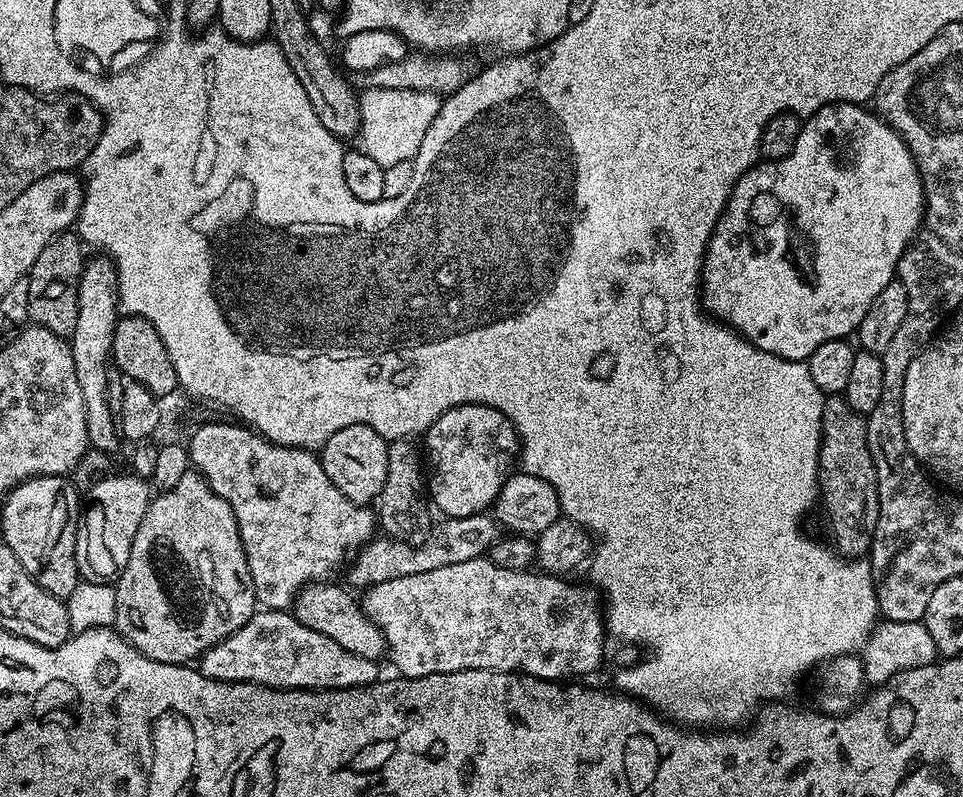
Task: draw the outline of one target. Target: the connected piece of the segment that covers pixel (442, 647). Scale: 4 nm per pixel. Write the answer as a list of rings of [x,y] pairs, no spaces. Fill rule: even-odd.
[[[483,556],[474,558],[470,562],[458,562],[454,566],[441,566],[439,570],[426,570],[426,574],[406,574],[400,578],[390,578],[384,582],[378,582],[372,585],[363,593],[362,596],[362,607],[364,613],[368,615],[378,626],[378,630],[384,636],[384,643],[386,645],[386,656],[387,659],[392,659],[392,664],[397,668],[399,675],[404,678],[422,678],[426,674],[446,674],[447,672],[457,672],[458,670],[488,670],[490,672],[521,672],[525,676],[537,676],[540,680],[555,680],[557,682],[568,682],[573,678],[584,678],[580,676],[588,676],[600,663],[604,660],[604,636],[606,637],[606,620],[602,615],[602,604],[598,599],[597,593],[593,591],[591,587],[579,588],[576,584],[567,584],[567,579],[559,576],[550,576],[547,574],[537,574],[532,570],[525,570],[519,572],[518,570],[510,570],[509,568],[503,568],[502,566],[494,566],[494,562]]]

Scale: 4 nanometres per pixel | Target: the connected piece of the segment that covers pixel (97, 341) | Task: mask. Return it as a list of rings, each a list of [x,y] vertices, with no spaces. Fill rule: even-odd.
[[[103,254],[87,261],[78,282],[78,322],[70,337],[74,354],[74,371],[78,374],[78,387],[82,390],[82,406],[86,406],[86,434],[89,445],[100,452],[112,452],[122,444],[117,413],[112,412],[107,402],[107,370],[112,359],[112,343],[118,319],[120,295],[116,268]]]

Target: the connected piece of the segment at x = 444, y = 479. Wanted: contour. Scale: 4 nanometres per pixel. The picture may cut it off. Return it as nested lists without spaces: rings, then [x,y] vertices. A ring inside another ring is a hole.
[[[463,404],[446,410],[428,427],[426,439],[426,464],[432,467],[430,500],[444,511],[445,517],[488,512],[508,477],[513,475],[522,444],[510,418],[485,404]]]

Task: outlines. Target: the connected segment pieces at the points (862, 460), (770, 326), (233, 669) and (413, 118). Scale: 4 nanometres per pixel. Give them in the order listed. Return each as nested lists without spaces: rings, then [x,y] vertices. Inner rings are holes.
[[[832,394],[825,399],[819,463],[820,496],[822,508],[824,504],[824,520],[828,523],[827,539],[845,558],[863,557],[871,549],[880,513],[878,478],[866,442],[864,421],[865,417],[855,412],[843,395]]]
[[[827,104],[824,108],[818,109],[813,116],[807,117],[800,125],[800,133],[798,134],[798,142],[794,142],[794,150],[790,150],[790,154],[786,154],[786,158],[778,158],[777,160],[764,160],[757,163],[756,167],[749,170],[745,176],[736,183],[735,190],[730,194],[728,205],[725,206],[724,212],[720,216],[720,221],[716,223],[714,234],[708,243],[708,249],[704,255],[704,271],[702,273],[702,303],[709,313],[717,321],[723,322],[729,328],[736,329],[741,336],[744,336],[754,346],[758,346],[758,350],[766,350],[770,354],[774,354],[778,358],[786,358],[787,360],[807,361],[814,354],[814,350],[818,350],[818,346],[822,346],[822,342],[830,342],[831,340],[843,340],[851,337],[859,329],[862,318],[866,318],[866,310],[870,310],[870,306],[874,306],[874,298],[878,298],[878,294],[882,294],[882,290],[886,290],[886,286],[890,286],[892,280],[897,279],[898,265],[905,248],[916,239],[917,232],[924,222],[924,183],[920,177],[920,171],[916,165],[916,157],[912,156],[910,150],[906,146],[906,142],[899,134],[896,133],[885,120],[880,119],[875,111],[869,110],[867,107],[858,104]]]
[[[258,610],[234,634],[215,644],[199,657],[198,670],[206,678],[214,678],[231,684],[261,684],[267,688],[361,688],[381,679],[381,665],[370,658],[362,658],[302,626],[288,610]]]
[[[365,87],[363,91],[359,93],[360,151],[370,154],[370,158],[374,158],[374,162],[378,162],[378,166],[383,168],[389,168],[403,160],[415,160],[422,146],[422,138],[426,138],[426,130],[430,130],[430,122],[438,118],[438,110],[442,103],[441,93],[413,88],[394,90]]]

